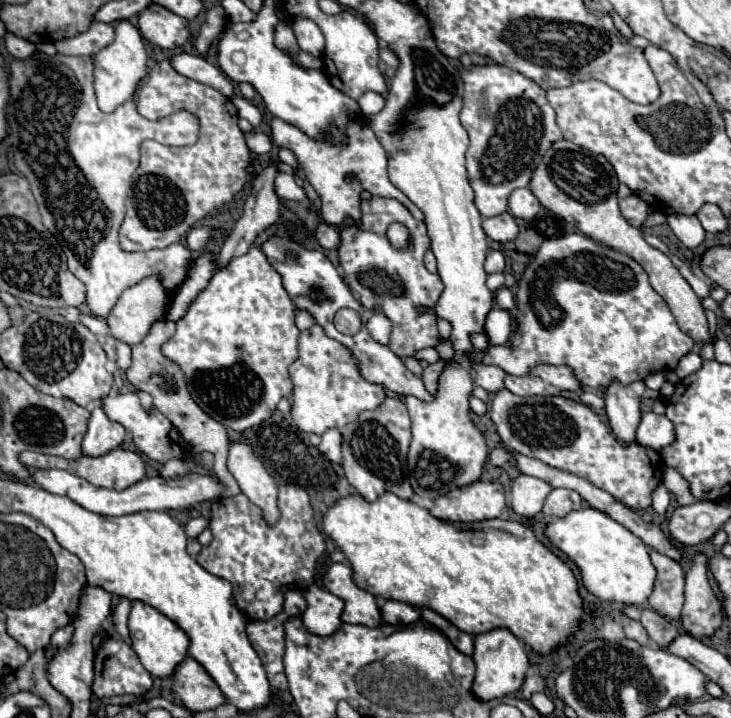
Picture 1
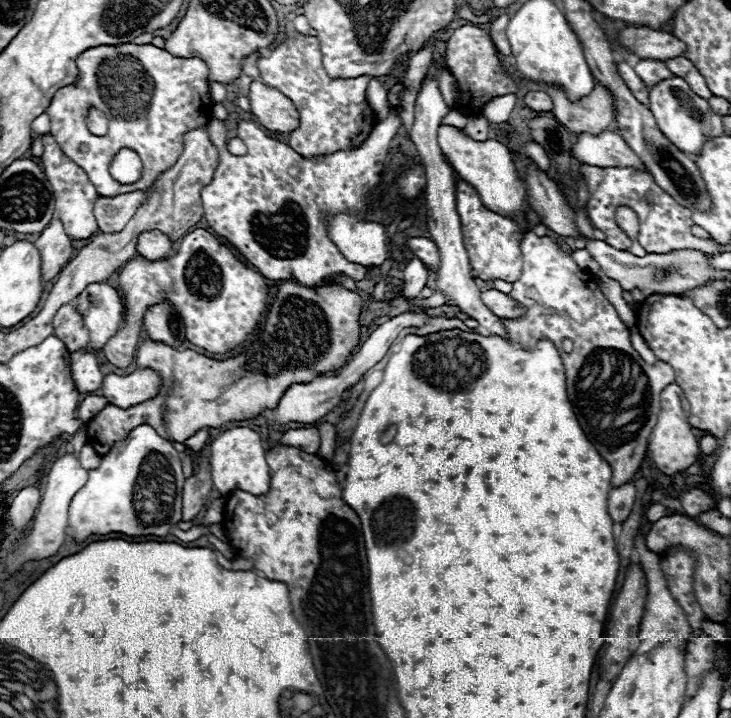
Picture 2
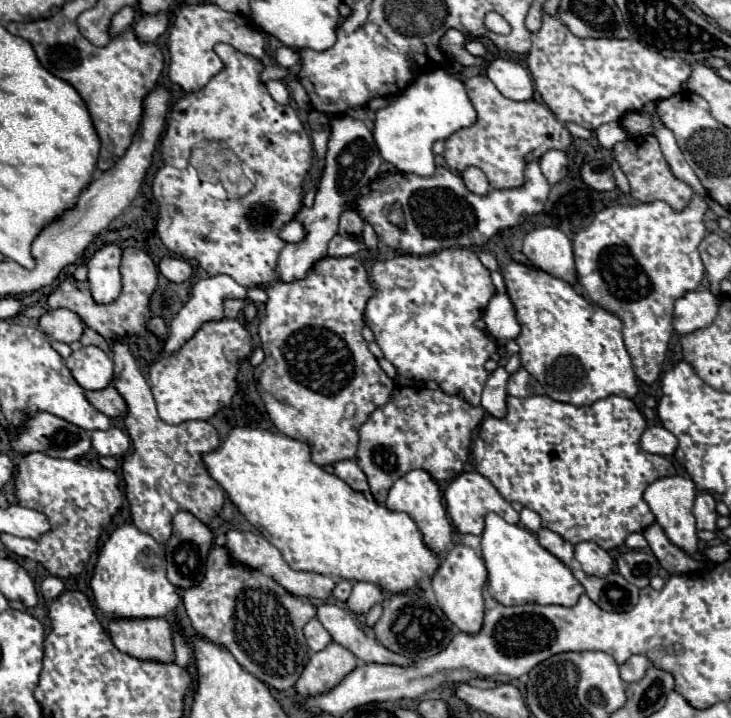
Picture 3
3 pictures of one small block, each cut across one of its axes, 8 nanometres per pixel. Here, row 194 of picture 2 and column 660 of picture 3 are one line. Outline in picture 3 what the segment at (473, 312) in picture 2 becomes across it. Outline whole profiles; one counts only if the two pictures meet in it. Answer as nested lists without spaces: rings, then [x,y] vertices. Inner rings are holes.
[[[652,426],[652,428],[644,430],[644,434],[640,438],[640,446],[642,446],[642,450],[646,450],[650,454],[672,456],[678,448],[678,440],[664,426]]]

